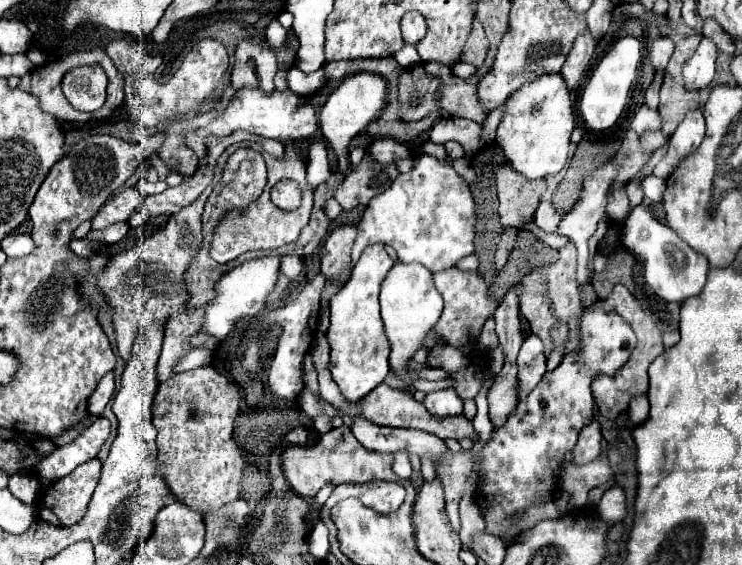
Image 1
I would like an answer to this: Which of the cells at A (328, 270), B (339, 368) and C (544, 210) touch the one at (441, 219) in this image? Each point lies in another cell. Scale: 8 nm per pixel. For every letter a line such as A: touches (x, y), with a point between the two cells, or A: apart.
A: touches (352, 247)
B: touches (363, 249)
C: apart

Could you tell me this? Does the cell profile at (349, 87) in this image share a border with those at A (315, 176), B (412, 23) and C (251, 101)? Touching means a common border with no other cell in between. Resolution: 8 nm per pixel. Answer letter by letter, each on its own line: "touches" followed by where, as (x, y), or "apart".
A: touches (324, 141)
B: apart
C: touches (318, 121)

